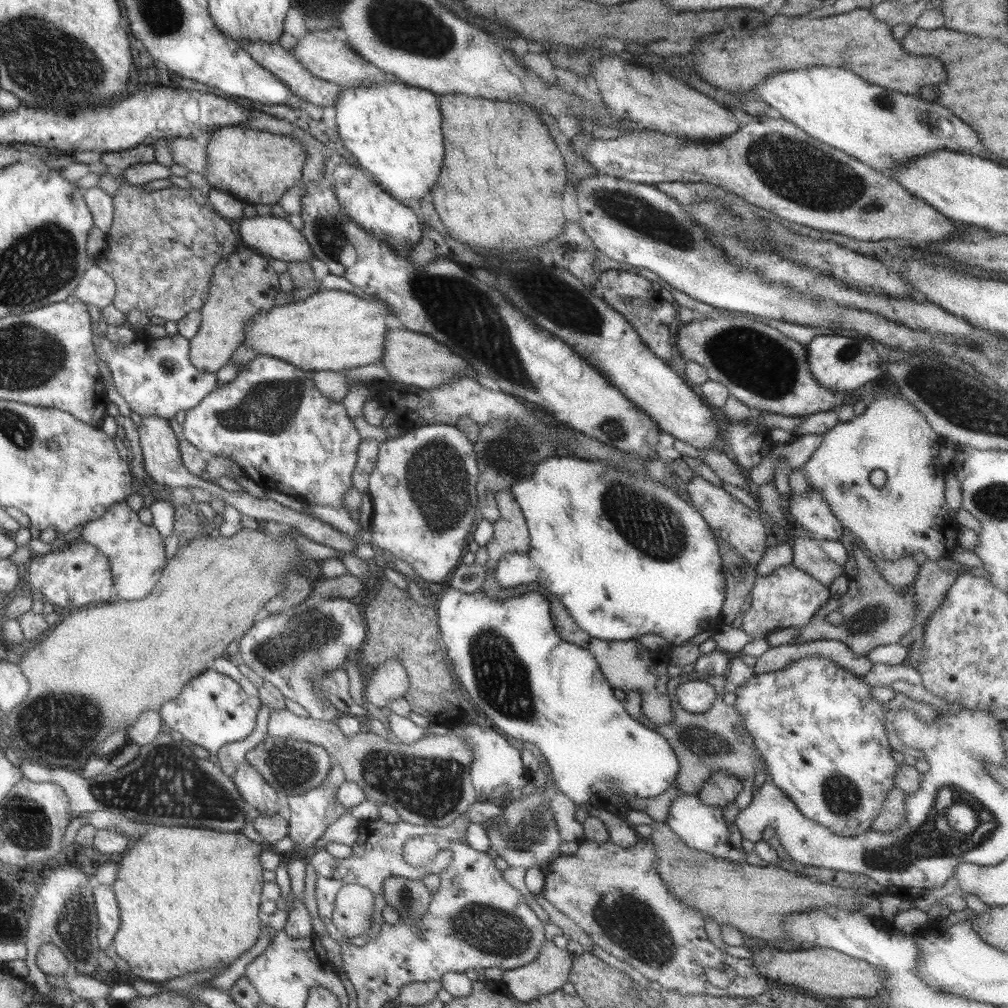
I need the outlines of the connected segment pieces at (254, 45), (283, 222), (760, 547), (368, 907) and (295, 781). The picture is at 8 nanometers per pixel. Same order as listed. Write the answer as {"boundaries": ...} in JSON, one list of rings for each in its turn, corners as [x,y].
{"boundaries":[[[[249,39],[237,40],[240,43],[240,48],[257,64],[261,65],[265,70],[273,73],[277,79],[285,83],[289,87],[289,91],[293,95],[307,101],[311,104],[316,105],[333,105],[339,97],[339,91],[341,91],[341,86],[333,84],[331,82],[326,82],[321,78],[313,76],[311,72],[305,70],[303,65],[298,64],[290,52],[285,51],[279,43],[277,42],[265,42],[261,40],[249,41]]],[[[257,215],[243,216],[239,221],[238,235],[251,250],[285,262],[311,262],[310,244],[300,230],[295,230],[285,217]]],[[[701,476],[691,477],[686,483],[686,493],[690,499],[689,503],[698,510],[709,529],[716,532],[723,541],[733,547],[733,550],[739,556],[743,556],[747,560],[747,564],[754,569],[768,545],[769,531],[759,514],[745,507],[723,488],[703,480]]],[[[345,884],[333,902],[332,923],[345,938],[363,935],[372,928],[374,896],[365,886]]],[[[266,736],[248,752],[245,760],[273,790],[283,792],[286,796],[297,796],[305,794],[308,790],[317,789],[334,765],[333,759],[323,747],[315,743],[289,739],[289,737]]]]}

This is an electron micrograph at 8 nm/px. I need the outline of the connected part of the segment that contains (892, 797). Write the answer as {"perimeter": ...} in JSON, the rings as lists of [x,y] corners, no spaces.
{"perimeter":[[[891,787],[887,797],[881,803],[881,811],[871,821],[870,830],[877,832],[889,832],[897,829],[901,823],[905,823],[905,797],[907,793],[899,791],[899,788]]]}

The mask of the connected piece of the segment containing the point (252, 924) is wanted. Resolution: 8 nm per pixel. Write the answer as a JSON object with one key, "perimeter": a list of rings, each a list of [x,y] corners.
{"perimeter":[[[153,825],[149,830],[145,830],[139,838],[130,844],[119,860],[117,867],[117,878],[110,886],[116,899],[119,912],[119,926],[113,938],[113,950],[121,960],[125,960],[129,966],[129,971],[135,979],[148,982],[160,982],[164,984],[175,976],[185,976],[205,970],[206,968],[229,966],[235,958],[247,952],[257,942],[262,925],[259,925],[257,916],[258,907],[262,898],[262,887],[264,884],[263,868],[259,862],[259,854],[264,850],[262,845],[239,832],[214,831],[206,828],[193,828],[184,826],[157,826]]]}

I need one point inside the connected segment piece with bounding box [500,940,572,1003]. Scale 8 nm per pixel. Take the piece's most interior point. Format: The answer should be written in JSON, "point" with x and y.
{"point":[550,969]}

